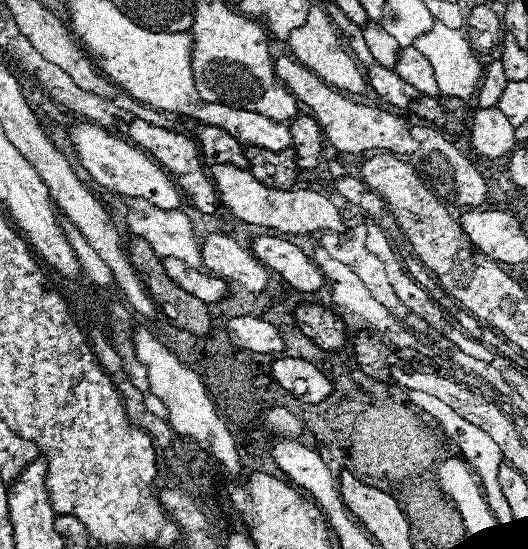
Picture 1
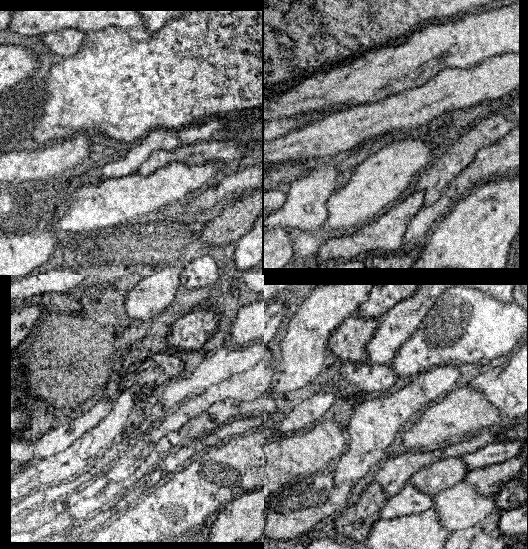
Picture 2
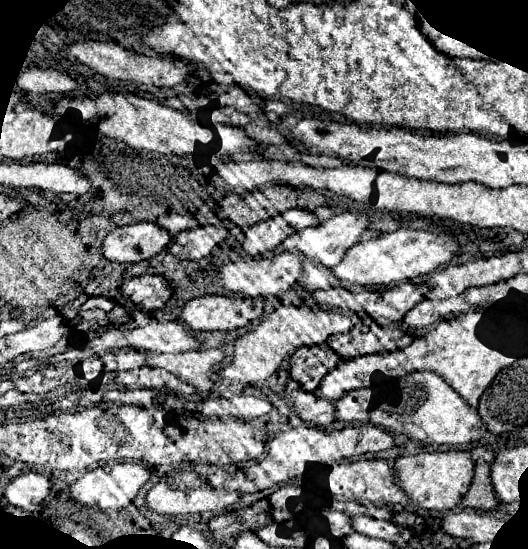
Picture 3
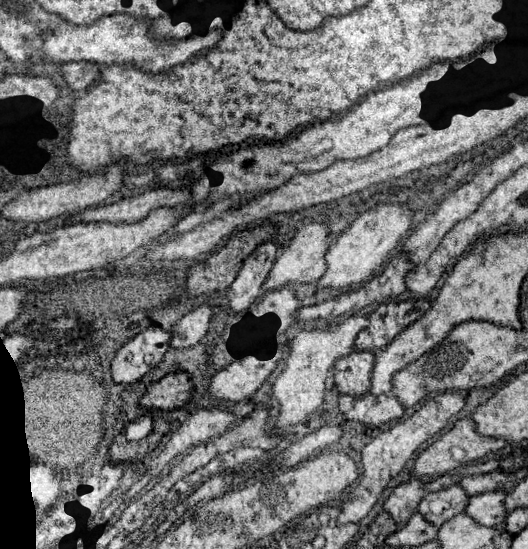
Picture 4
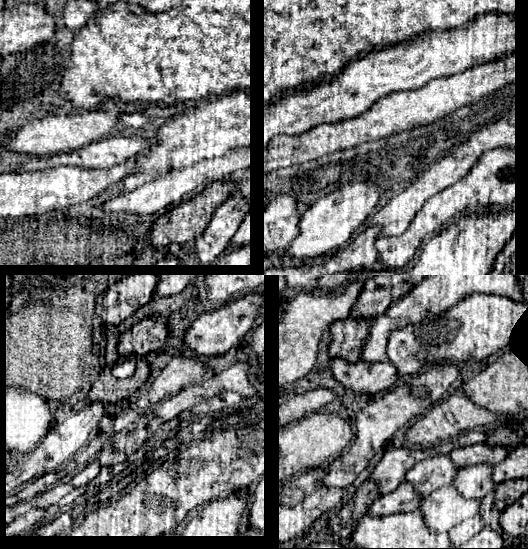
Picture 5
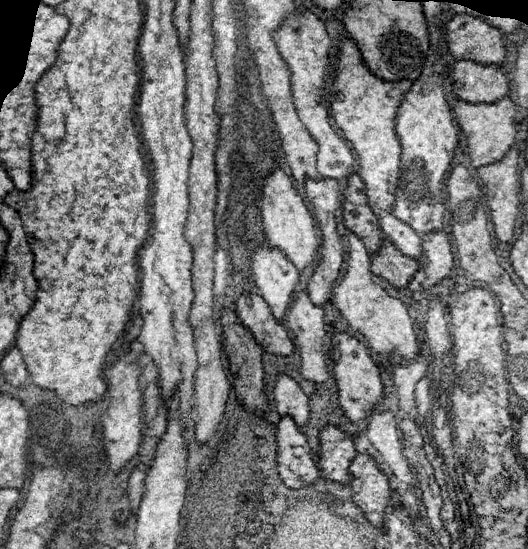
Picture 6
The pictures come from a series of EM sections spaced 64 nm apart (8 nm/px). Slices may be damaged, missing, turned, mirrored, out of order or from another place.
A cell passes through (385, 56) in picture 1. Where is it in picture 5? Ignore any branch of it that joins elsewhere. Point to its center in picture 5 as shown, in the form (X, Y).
(427, 477)

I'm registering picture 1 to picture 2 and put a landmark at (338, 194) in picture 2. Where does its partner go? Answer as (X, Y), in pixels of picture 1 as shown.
(157, 213)

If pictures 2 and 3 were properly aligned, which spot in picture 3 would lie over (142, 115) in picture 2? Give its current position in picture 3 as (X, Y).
(235, 69)

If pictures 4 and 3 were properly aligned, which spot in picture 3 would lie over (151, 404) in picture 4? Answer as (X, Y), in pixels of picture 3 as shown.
(113, 290)

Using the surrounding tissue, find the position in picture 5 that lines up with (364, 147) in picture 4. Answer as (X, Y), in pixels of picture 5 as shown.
(350, 111)

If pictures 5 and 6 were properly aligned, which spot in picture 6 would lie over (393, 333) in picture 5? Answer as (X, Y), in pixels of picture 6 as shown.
(401, 211)

